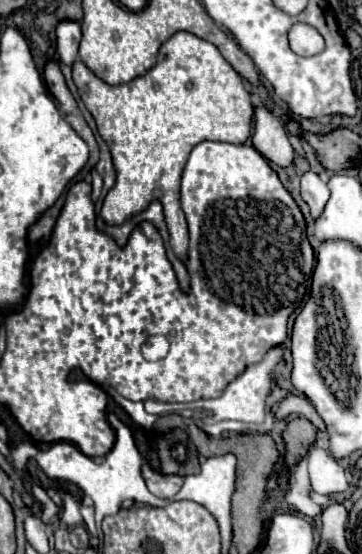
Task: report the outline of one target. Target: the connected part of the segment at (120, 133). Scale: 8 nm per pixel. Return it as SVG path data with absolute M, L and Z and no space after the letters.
M188 31L174 33L160 47L158 63L130 83L108 85L82 61L72 65L72 73L80 99L84 99L86 109L92 113L116 169L116 185L104 199L102 219L106 225L122 225L152 201L160 201L166 213L172 249L186 263L188 225L180 207L180 175L190 151L198 143L244 143L250 137L254 109L242 77L212 43Z

